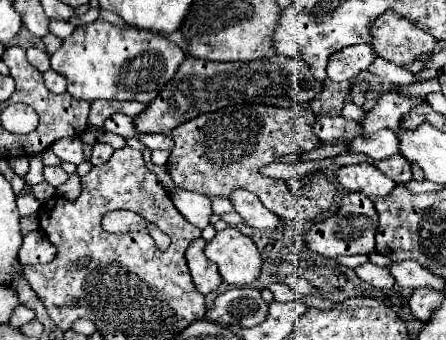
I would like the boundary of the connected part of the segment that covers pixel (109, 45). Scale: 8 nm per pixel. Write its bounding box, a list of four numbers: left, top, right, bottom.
[51,19,185,103]

